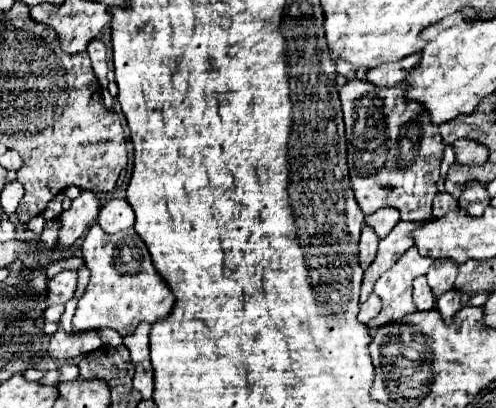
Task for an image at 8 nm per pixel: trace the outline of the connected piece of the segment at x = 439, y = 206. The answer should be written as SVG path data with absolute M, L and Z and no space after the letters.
M440 192L434 200L432 214L434 214L434 218L442 218L444 214L448 214L450 210L456 210L456 208L458 208L458 200L446 192Z

